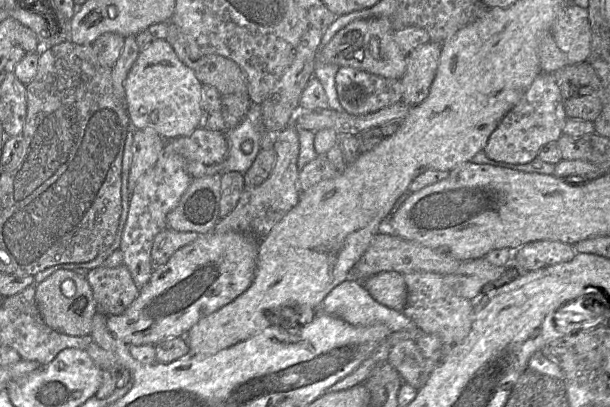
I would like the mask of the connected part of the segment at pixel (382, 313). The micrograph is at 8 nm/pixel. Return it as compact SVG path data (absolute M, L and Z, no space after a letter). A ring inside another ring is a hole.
M348 278L333 288L321 303L322 311L357 326L382 324L392 332L417 329L402 311L377 302L364 288L362 281Z

